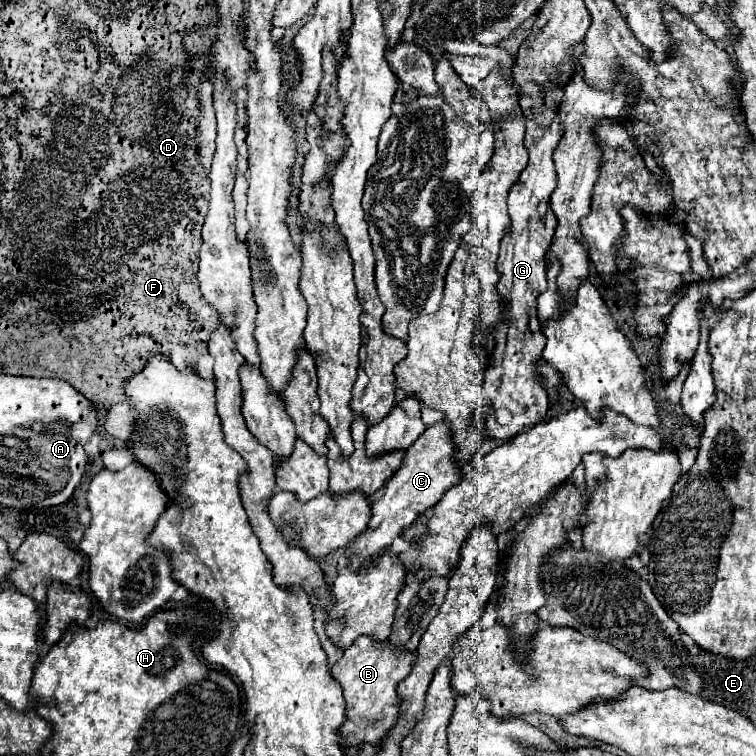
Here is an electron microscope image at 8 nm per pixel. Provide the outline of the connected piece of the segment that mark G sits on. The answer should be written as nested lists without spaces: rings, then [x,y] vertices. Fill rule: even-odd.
[[[526,120],[526,149],[530,152],[530,162],[524,168],[520,182],[508,194],[508,216],[510,224],[506,236],[502,238],[502,250],[496,264],[500,272],[498,294],[508,302],[502,324],[494,330],[496,348],[490,356],[484,380],[484,400],[490,402],[490,410],[486,416],[486,436],[498,440],[508,440],[530,426],[542,422],[548,412],[548,396],[540,378],[536,374],[536,362],[542,358],[544,350],[544,334],[540,332],[540,322],[536,316],[536,298],[546,290],[546,252],[550,248],[556,216],[550,208],[550,194],[556,188],[556,172],[552,162],[552,152],[562,136],[562,126],[558,120],[552,122],[550,128],[538,126],[536,122]],[[498,408],[508,408],[512,412],[512,420],[502,426],[496,422],[494,412]]]

